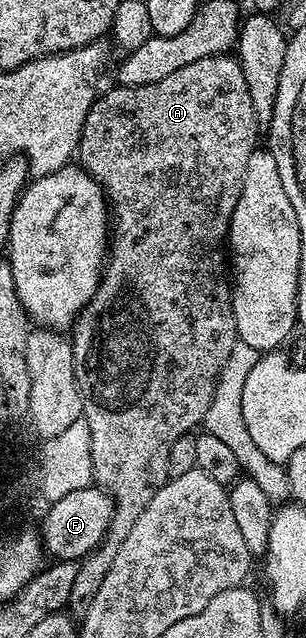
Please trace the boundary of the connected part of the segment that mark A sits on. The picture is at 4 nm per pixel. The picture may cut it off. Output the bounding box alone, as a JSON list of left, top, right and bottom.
[67,53,259,619]

